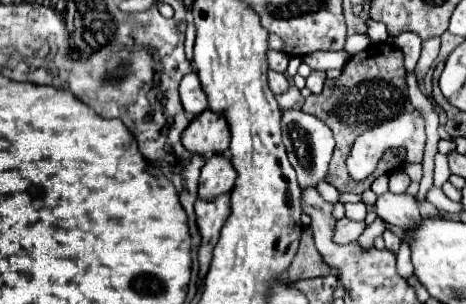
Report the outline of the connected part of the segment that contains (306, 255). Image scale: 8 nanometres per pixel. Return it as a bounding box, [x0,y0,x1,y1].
[284,227,332,285]

